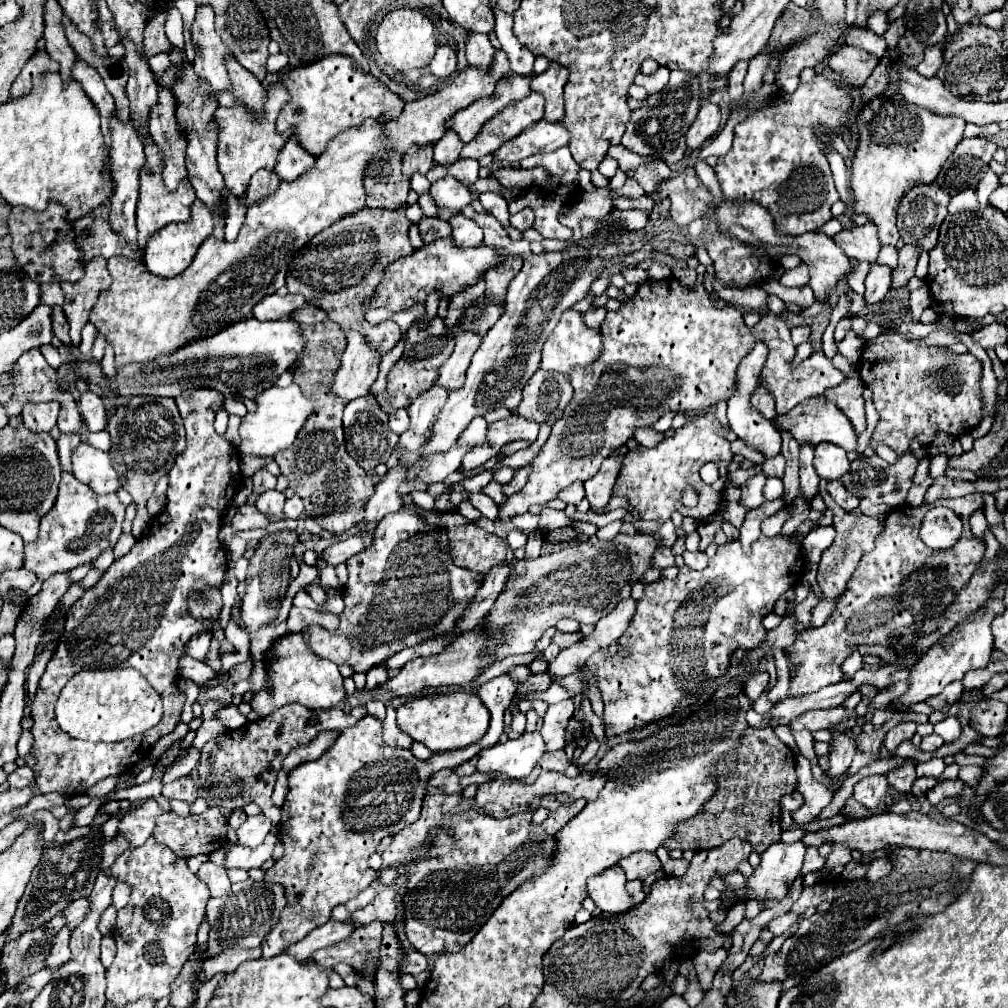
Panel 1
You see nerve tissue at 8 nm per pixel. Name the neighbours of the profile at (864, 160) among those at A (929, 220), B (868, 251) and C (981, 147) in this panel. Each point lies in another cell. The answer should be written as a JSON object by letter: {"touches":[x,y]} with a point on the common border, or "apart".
{"A":{"touches":[901,200]},"B":{"touches":[876,232]},"C":{"touches":[947,158]}}

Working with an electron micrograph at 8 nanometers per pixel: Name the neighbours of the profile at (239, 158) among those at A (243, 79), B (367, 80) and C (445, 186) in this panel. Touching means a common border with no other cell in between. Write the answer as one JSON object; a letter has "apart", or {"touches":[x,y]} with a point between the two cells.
{"A":{"touches":[264,101]},"B":{"touches":[281,110]},"C":"apart"}

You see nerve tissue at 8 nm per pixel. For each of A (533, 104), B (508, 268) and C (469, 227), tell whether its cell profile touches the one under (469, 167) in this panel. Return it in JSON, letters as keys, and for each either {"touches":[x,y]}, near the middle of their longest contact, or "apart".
{"A":{"touches":[469,158]},"B":"apart","C":"apart"}

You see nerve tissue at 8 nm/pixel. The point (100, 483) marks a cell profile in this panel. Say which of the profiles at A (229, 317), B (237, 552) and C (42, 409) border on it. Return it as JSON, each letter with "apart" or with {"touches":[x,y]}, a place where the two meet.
{"A":"apart","B":"apart","C":"apart"}

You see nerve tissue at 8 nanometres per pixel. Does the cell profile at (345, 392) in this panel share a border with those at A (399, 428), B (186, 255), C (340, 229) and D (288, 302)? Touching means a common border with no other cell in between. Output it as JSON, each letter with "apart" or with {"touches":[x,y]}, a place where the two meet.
{"A":"apart","B":"apart","C":{"touches":[366,340]},"D":"apart"}

